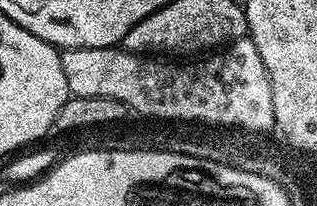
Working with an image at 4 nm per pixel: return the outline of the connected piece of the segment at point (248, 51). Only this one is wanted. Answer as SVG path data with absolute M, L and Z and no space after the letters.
M247 38L242 40L234 40L223 50L213 51L211 54L205 55L203 58L196 58L193 64L167 64L167 59L153 58L148 54L139 52L125 52L119 47L111 48L69 48L60 52L60 61L62 62L62 70L66 74L66 86L72 96L85 96L86 98L110 98L122 102L133 113L139 114L144 118L154 120L191 120L193 122L201 122L211 124L213 126L235 127L245 131L256 132L259 134L273 131L276 128L276 119L274 118L274 98L270 90L270 78L266 74L266 66L262 66L262 54L258 54L258 46L254 46L254 42Z

